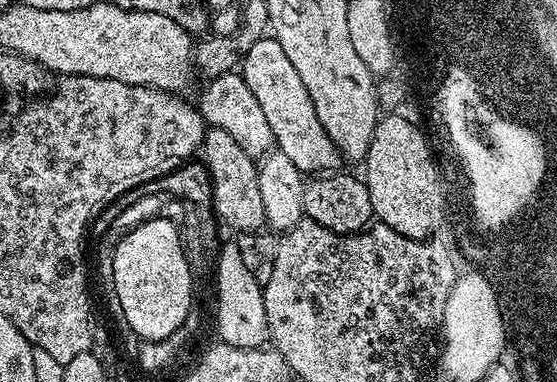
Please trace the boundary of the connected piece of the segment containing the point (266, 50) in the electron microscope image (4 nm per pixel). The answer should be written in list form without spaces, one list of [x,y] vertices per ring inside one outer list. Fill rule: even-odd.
[[[263,37],[248,49],[246,58],[241,60],[240,74],[242,80],[252,91],[252,97],[260,101],[260,109],[264,109],[264,117],[268,117],[268,125],[274,134],[277,150],[282,151],[298,172],[330,173],[340,163],[338,146],[330,140],[324,125],[320,125],[320,117],[316,117],[316,109],[312,105],[312,97],[308,89],[304,89],[304,81],[300,81],[300,73],[296,73],[296,65],[288,61],[284,49],[272,37]]]

